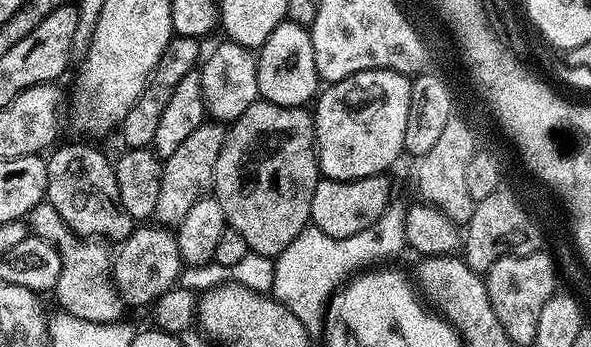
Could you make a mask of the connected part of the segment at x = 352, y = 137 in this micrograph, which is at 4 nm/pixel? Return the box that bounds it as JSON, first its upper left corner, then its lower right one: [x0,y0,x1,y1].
[313,70,411,182]

